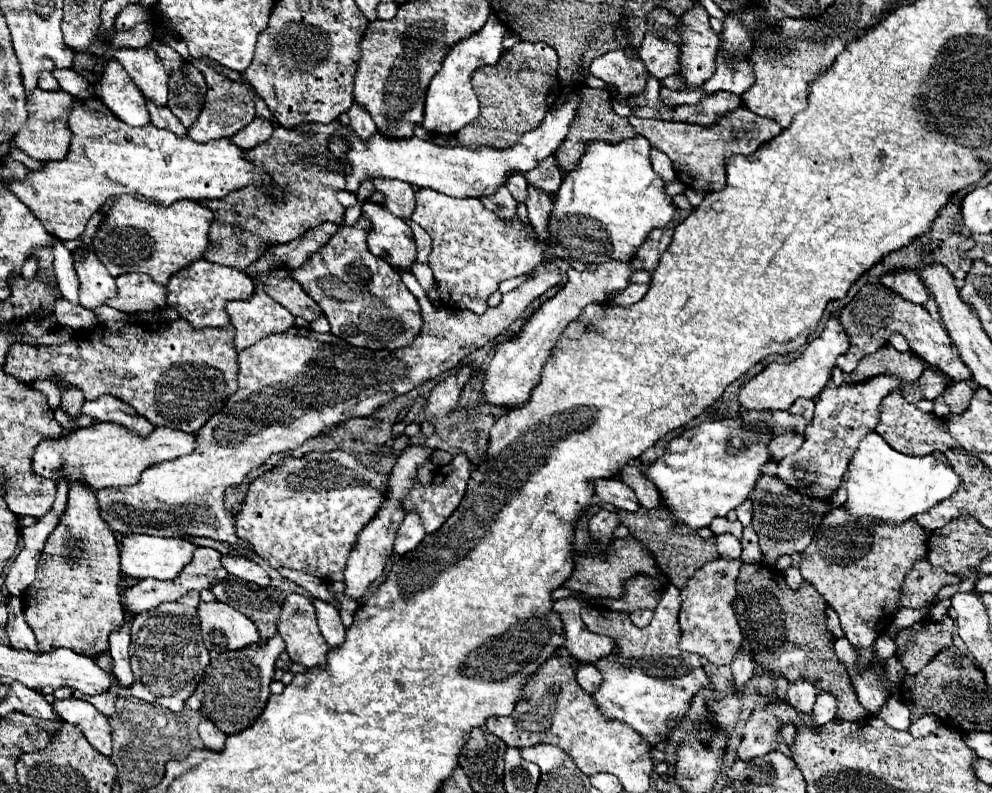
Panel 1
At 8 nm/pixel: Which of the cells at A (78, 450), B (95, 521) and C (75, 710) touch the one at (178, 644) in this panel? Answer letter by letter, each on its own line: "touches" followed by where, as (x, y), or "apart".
A: apart
B: touches (100, 653)
C: touches (84, 699)

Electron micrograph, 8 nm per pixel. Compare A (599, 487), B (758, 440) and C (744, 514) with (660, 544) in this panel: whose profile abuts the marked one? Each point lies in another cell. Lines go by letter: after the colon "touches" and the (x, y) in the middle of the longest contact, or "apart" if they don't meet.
A: touches (629, 510)
B: touches (674, 521)
C: apart

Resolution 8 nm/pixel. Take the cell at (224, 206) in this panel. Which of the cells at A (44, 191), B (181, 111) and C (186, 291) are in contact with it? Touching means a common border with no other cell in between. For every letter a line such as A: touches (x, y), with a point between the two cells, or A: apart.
A: touches (254, 185)
B: apart
C: touches (223, 265)

